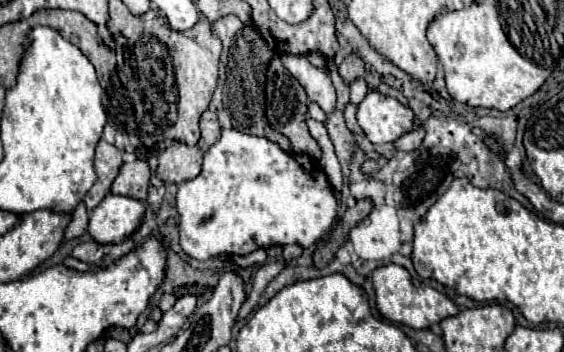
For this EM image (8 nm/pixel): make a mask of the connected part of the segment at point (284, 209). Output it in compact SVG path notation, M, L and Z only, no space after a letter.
M223 129L221 139L205 153L203 171L197 179L185 181L177 191L177 211L181 213L181 247L195 259L209 259L221 253L249 255L261 247L299 245L303 249L319 241L337 219L337 193L315 159L301 153L283 151L267 137L255 137L237 129Z

